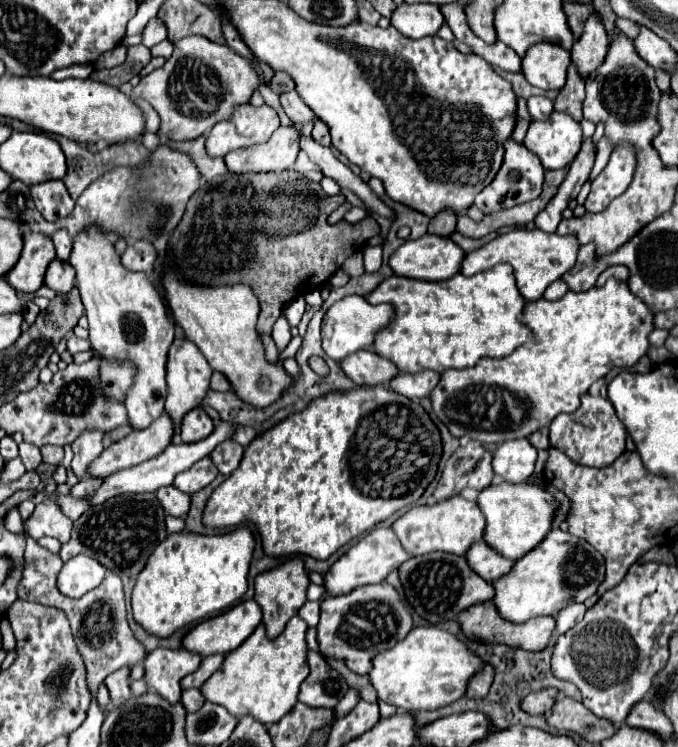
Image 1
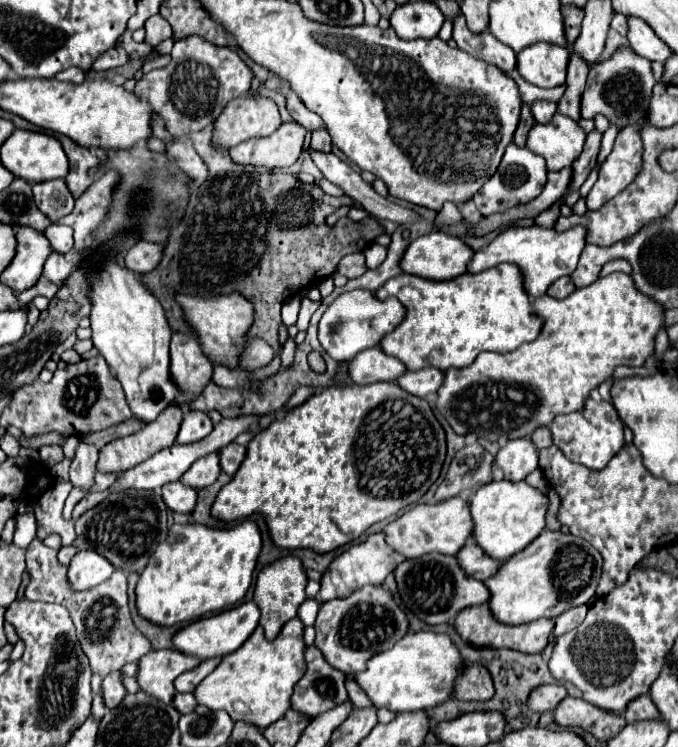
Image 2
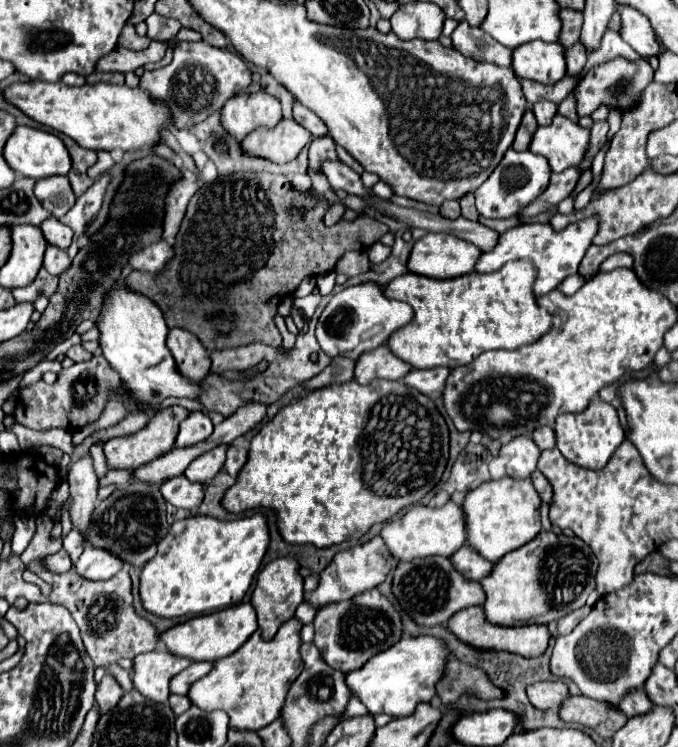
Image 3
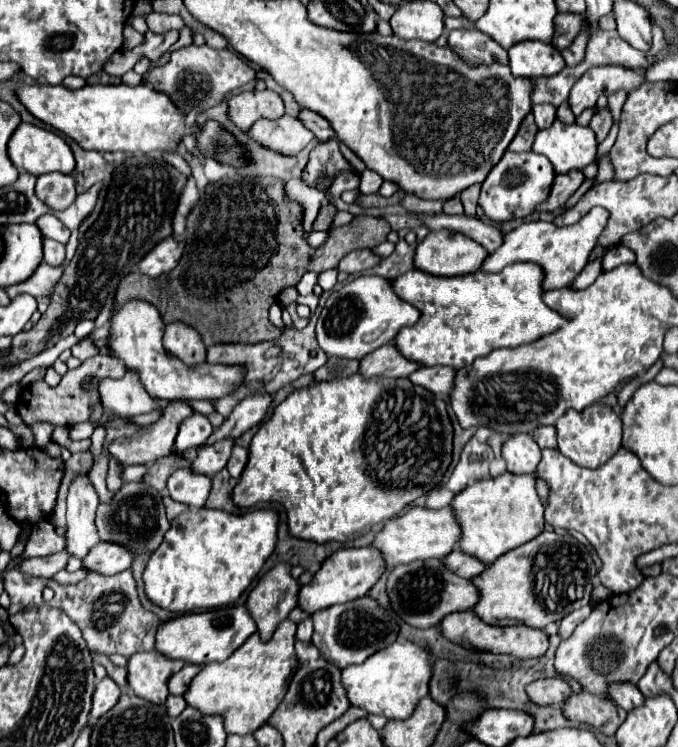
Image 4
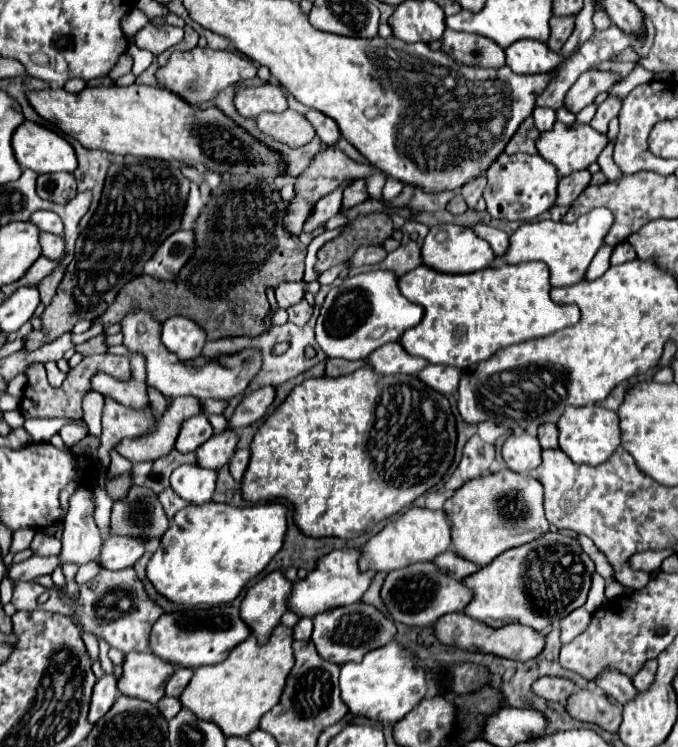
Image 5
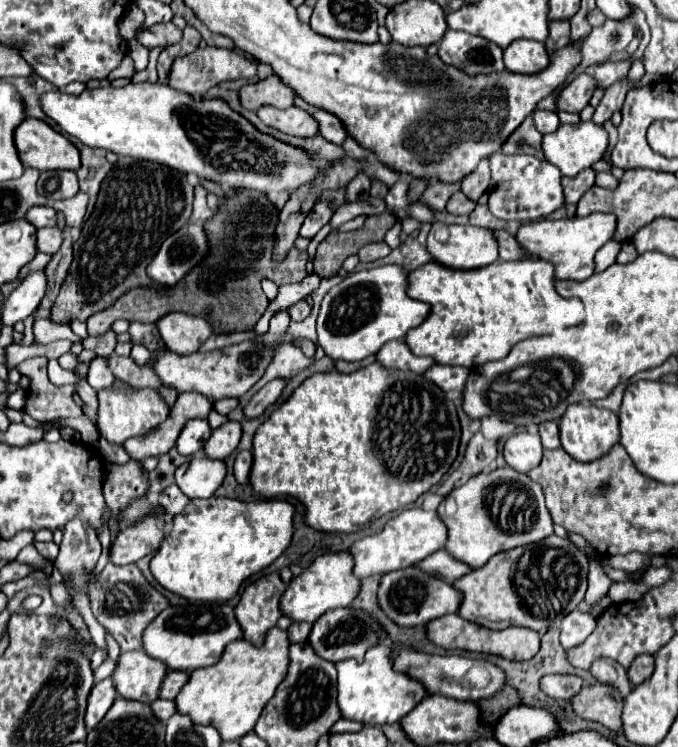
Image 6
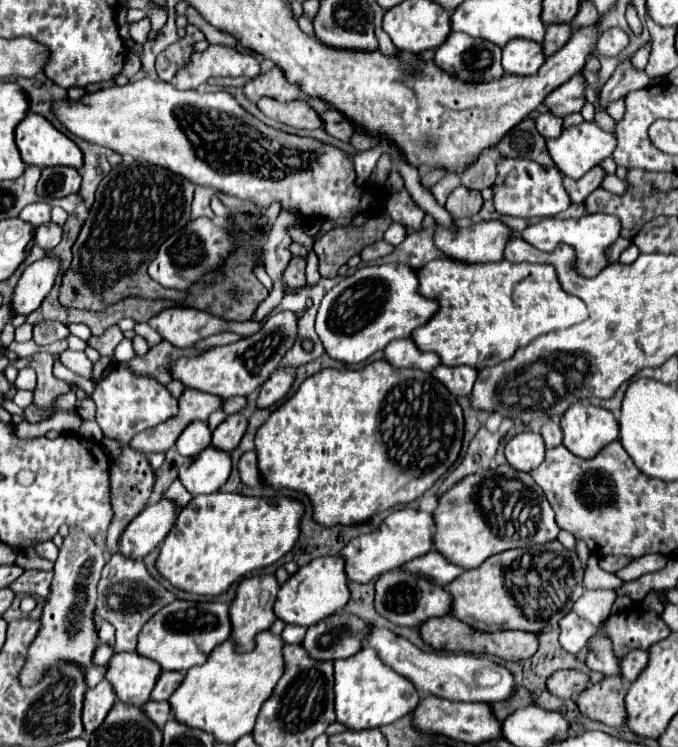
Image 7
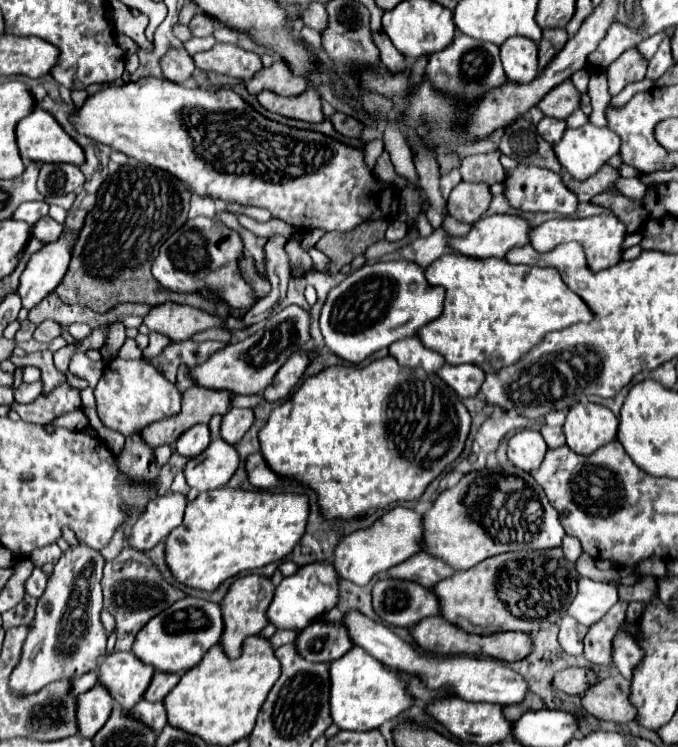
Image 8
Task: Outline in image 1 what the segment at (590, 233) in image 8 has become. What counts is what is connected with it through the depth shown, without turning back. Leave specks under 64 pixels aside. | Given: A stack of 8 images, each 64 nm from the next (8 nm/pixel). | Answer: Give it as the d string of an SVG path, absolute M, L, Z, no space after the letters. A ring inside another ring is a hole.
M538 228L536 230L510 230L506 234L496 236L494 240L490 240L488 244L480 246L474 252L468 252L460 264L460 274L464 276L474 276L482 270L488 270L500 262L506 262L512 266L514 270L514 278L516 278L516 286L518 292L524 296L524 300L538 300L542 298L544 290L548 288L548 284L552 284L554 280L558 280L564 272L568 272L568 268L572 268L572 264L576 262L576 254L578 254L578 240L576 236L558 236L558 234L544 234Z

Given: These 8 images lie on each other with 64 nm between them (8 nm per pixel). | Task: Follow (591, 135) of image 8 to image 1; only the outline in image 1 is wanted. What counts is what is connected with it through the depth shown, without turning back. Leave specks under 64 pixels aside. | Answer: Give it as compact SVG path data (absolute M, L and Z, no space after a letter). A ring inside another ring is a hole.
M556 110L546 120L532 120L524 138L524 146L540 158L546 170L568 166L576 158L580 142L580 124L572 116Z

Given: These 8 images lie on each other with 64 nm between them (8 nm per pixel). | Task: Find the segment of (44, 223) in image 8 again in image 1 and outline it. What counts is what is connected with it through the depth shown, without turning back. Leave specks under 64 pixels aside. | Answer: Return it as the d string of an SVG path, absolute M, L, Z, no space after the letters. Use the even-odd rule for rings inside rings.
M56 258L48 266L46 286L56 294L68 294L76 286L76 272L72 272L72 266L68 262L60 262Z

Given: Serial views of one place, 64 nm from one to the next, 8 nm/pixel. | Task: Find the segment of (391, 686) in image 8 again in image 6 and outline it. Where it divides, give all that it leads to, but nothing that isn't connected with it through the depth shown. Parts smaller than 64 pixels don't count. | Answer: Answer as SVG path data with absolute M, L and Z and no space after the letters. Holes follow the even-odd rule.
M392 640L370 648L362 662L342 660L338 668L338 704L344 718L358 720L364 724L392 724L400 722L424 696L426 688L406 672L394 670L392 662Z

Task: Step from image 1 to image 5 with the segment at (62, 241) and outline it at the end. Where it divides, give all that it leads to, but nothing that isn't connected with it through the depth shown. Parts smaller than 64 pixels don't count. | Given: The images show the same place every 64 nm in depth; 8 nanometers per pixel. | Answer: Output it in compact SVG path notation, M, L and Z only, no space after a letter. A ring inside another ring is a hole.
M40 210L32 216L30 220L32 224L36 224L42 232L50 232L50 234L56 234L56 236L64 236L64 226L62 226L62 220L58 218L58 214L54 212L46 212L46 210Z

